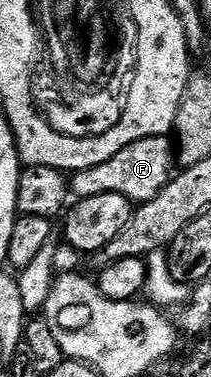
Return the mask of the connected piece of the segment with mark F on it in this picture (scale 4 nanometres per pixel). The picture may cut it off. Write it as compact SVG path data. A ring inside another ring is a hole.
M164 135L147 137L143 141L126 142L111 161L95 165L91 169L72 172L70 192L78 200L100 195L121 195L134 205L147 203L156 198L175 174L175 147Z

